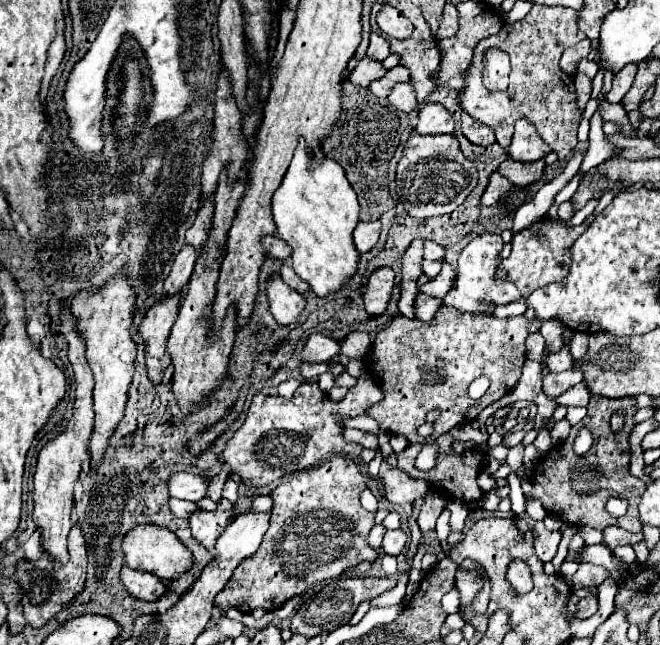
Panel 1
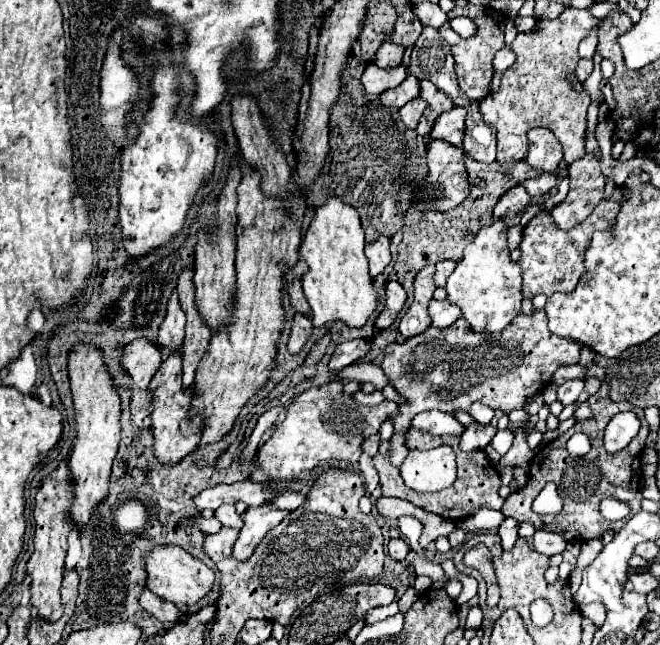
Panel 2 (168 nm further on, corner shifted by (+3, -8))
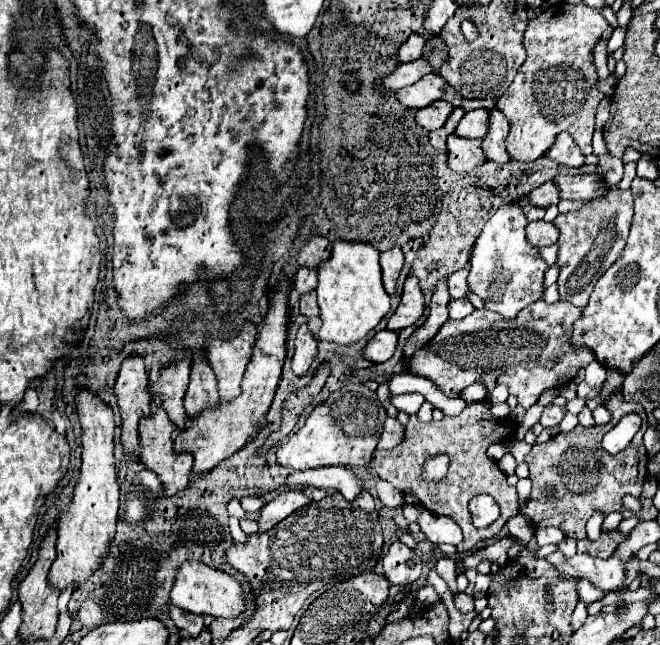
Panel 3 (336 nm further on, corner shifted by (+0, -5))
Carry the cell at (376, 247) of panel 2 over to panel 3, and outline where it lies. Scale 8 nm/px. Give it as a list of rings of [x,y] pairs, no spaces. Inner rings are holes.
[[[391,248],[381,252],[381,268],[383,268],[383,284],[389,296],[397,292],[397,278],[403,268],[403,252],[401,248]]]

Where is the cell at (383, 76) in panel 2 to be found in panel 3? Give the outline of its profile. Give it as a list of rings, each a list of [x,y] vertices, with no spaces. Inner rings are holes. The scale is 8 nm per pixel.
[[[425,58],[415,60],[415,62],[407,62],[407,64],[401,64],[393,74],[385,76],[383,86],[387,90],[397,92],[397,90],[401,90],[405,86],[415,84],[419,78],[423,78],[425,74],[431,74],[431,72],[433,72],[433,68],[429,66],[429,62]]]

